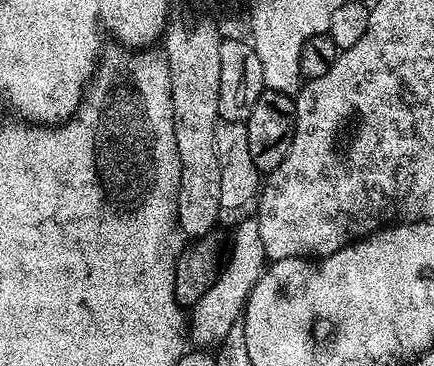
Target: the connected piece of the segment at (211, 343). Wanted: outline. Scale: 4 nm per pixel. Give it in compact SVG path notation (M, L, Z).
M258 218L241 220L231 235L231 248L225 251L219 276L189 309L189 343L192 348L215 349L225 341L233 323L243 318L249 293L253 293L253 285L257 285L268 263L265 245L261 245Z

